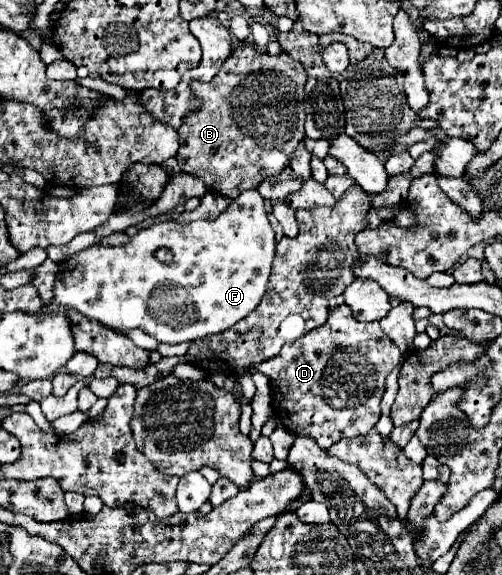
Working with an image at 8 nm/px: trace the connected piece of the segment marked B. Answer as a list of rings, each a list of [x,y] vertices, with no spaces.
[[[245,42],[233,49],[228,59],[236,57],[246,57],[252,63],[246,65],[246,69],[242,67],[242,71],[238,73],[236,61],[228,61],[224,67],[224,77],[216,73],[210,83],[192,81],[192,95],[198,97],[202,105],[184,117],[178,129],[180,149],[176,153],[176,159],[184,173],[200,177],[208,189],[230,199],[236,199],[246,189],[256,189],[262,179],[284,171],[284,167],[288,165],[298,143],[304,139],[304,85],[308,81],[302,63],[286,53],[270,57],[268,53],[262,53],[256,45]]]

